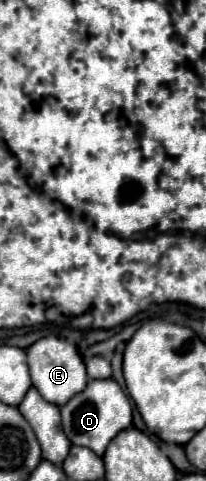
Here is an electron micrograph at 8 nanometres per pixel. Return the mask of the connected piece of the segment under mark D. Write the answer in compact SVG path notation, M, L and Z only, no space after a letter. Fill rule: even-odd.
M89 379L87 387L61 405L63 431L73 445L91 447L99 457L105 453L109 441L123 429L131 427L131 401L115 379Z

